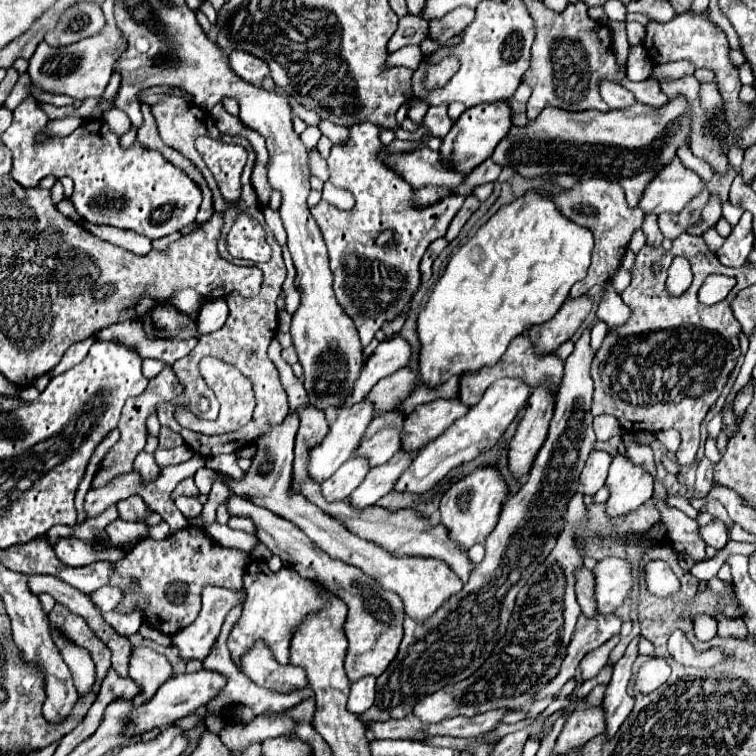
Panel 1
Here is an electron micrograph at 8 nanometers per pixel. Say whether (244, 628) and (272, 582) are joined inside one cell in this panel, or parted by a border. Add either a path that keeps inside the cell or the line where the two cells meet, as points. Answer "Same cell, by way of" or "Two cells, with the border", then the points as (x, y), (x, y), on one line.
Same cell, by way of (263, 605)

